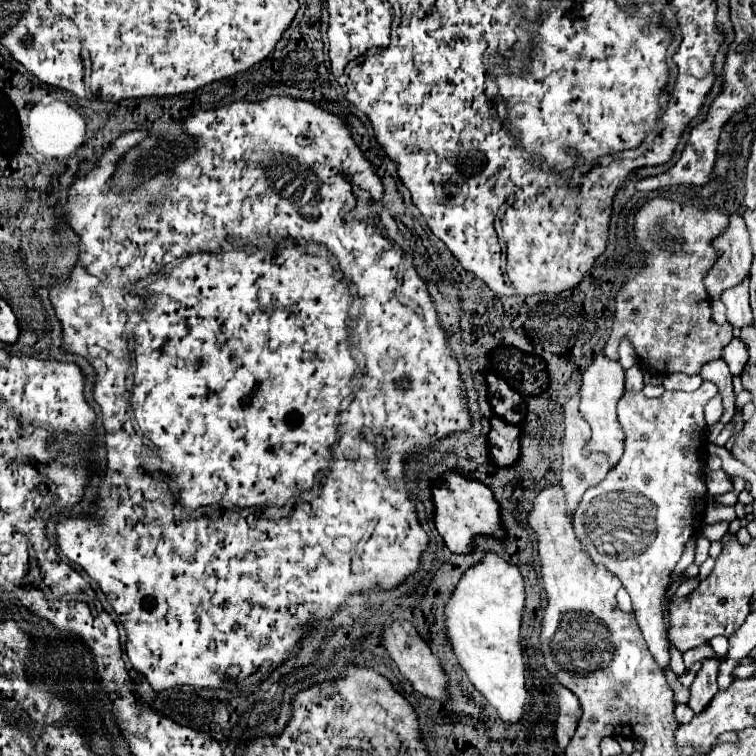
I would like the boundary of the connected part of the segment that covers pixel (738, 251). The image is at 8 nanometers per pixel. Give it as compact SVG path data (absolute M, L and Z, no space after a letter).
M734 213L730 217L726 233L722 233L714 241L714 245L722 251L722 257L708 271L708 277L704 277L704 285L712 299L720 299L726 289L736 287L748 277L754 259L752 249L748 245L748 231L740 213Z

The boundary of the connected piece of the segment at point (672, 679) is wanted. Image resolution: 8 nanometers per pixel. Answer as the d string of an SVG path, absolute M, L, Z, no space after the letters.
M670 668L666 669L665 676L671 689L674 691L674 703L687 703L690 695L689 689L686 689L681 685L678 678L675 677L676 675Z

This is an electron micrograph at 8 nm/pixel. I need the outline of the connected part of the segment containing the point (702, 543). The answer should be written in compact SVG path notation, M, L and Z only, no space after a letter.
M700 537L700 539L696 541L696 559L694 559L694 563L706 561L706 559L708 559L708 549L710 549L710 539Z

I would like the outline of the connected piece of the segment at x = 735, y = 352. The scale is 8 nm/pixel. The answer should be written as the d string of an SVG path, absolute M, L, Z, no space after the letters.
M734 339L730 341L726 353L724 353L724 361L728 363L730 367L730 373L736 377L742 373L746 361L748 361L748 351L746 351L746 345L740 341L740 339Z

